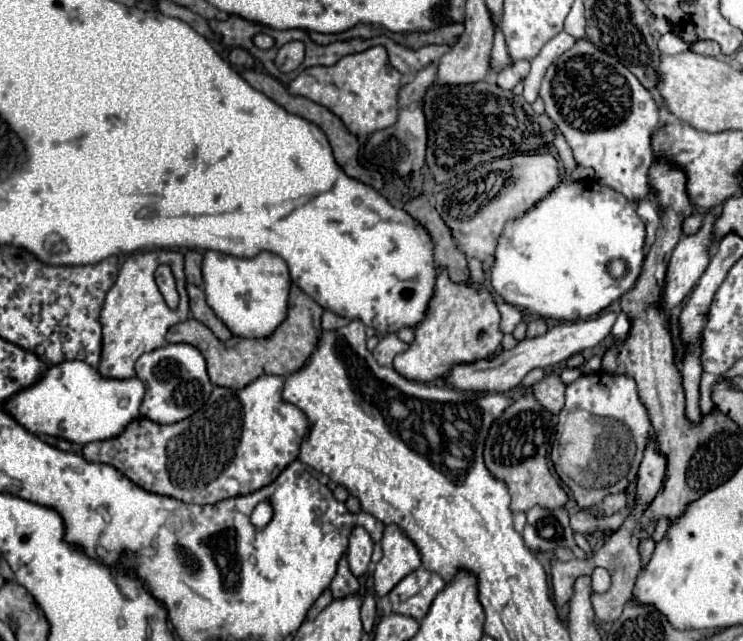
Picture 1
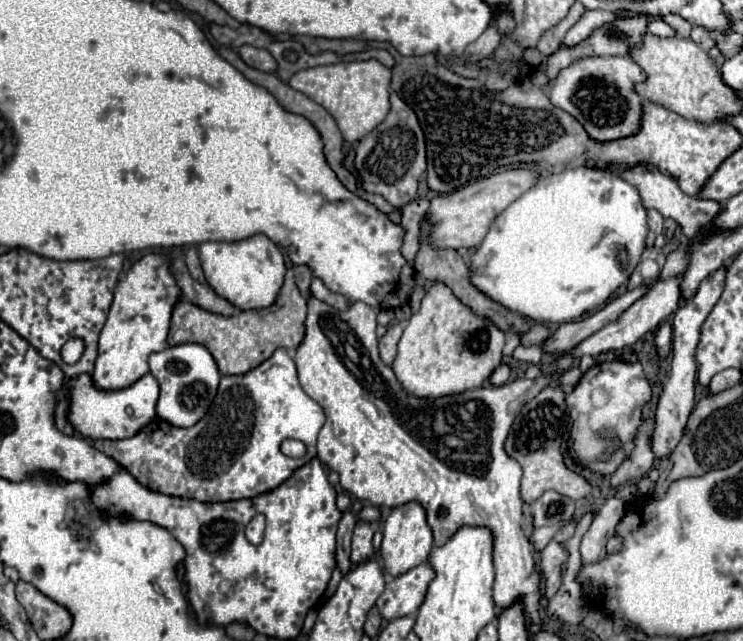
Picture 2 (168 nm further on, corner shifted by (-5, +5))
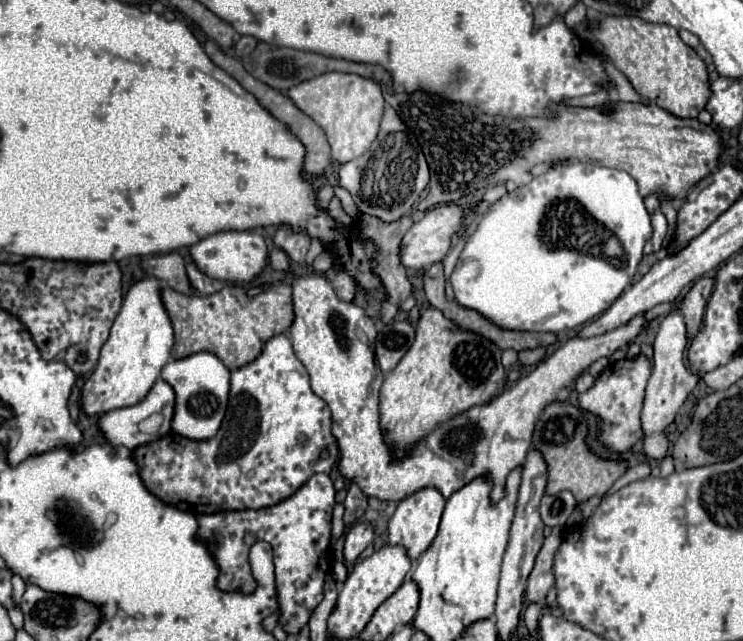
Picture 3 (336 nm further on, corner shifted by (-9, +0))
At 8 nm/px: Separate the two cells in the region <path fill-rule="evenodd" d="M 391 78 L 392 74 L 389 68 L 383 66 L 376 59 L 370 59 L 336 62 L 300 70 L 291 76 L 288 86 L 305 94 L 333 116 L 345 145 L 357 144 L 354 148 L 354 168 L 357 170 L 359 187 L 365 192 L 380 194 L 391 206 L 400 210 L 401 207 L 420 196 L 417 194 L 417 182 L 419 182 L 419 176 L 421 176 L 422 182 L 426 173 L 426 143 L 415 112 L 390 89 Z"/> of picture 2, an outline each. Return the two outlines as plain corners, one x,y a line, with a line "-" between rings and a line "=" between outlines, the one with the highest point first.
376,59
336,62
300,70
288,80
288,86
325,108
341,132
345,145
358,143
384,122
390,110
391,70
=
390,91
390,110
384,122
378,124
377,128
373,129
367,137
358,141
354,149
354,168
357,170
356,176
359,180
359,187
365,192
380,194
380,196
383,196
397,210
419,198
420,194
417,194
417,182
419,182
419,176
421,176
422,182
422,178
426,173
425,138
417,115
394,91

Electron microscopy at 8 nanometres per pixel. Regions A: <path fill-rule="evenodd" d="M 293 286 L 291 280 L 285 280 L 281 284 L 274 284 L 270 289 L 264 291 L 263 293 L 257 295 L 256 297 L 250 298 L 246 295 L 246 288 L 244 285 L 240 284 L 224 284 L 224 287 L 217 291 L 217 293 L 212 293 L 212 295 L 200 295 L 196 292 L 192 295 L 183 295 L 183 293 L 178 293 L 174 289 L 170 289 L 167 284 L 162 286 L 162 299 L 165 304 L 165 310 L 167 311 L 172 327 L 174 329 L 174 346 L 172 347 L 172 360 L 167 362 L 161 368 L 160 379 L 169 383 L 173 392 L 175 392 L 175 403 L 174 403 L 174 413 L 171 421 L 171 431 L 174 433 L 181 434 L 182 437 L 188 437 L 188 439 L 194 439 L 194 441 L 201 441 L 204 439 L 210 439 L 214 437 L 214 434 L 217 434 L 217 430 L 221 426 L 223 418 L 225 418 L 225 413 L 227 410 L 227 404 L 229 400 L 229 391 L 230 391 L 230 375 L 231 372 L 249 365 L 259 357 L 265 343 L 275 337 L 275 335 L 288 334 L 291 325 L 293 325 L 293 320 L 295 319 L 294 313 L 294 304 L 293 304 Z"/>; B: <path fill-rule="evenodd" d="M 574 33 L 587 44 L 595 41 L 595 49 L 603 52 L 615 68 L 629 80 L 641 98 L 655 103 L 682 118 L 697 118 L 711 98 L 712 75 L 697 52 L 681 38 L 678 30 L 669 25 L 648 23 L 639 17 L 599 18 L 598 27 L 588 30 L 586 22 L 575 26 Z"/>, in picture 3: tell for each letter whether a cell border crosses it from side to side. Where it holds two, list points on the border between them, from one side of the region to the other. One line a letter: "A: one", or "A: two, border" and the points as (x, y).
A: two, border (172, 360), (199, 350), (207, 350), (212, 352), (230, 372)
B: one

